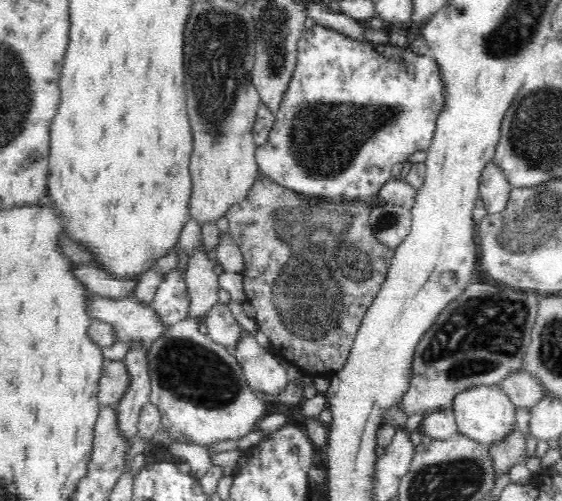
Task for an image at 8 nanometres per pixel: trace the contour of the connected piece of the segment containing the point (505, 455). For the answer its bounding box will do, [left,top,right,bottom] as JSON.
[490,430,526,477]

